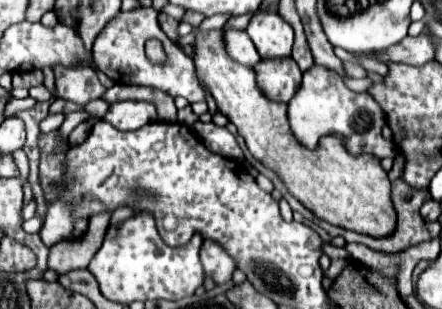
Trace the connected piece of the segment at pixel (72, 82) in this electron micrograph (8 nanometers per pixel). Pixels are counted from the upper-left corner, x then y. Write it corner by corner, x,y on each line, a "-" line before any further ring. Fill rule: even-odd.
54,69
56,97
86,105
92,99
100,99
106,87
98,81
94,69

